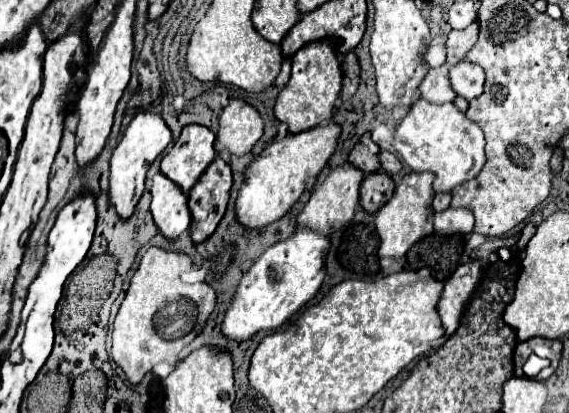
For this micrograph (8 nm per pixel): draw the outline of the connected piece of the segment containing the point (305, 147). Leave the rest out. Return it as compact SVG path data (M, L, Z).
M331 121L327 125L313 127L297 135L287 135L285 139L267 145L263 153L255 161L251 161L251 165L245 171L245 183L239 187L235 201L237 221L245 229L261 229L281 219L303 195L307 179L317 177L321 169L327 165L329 157L337 147L339 133L341 127Z

